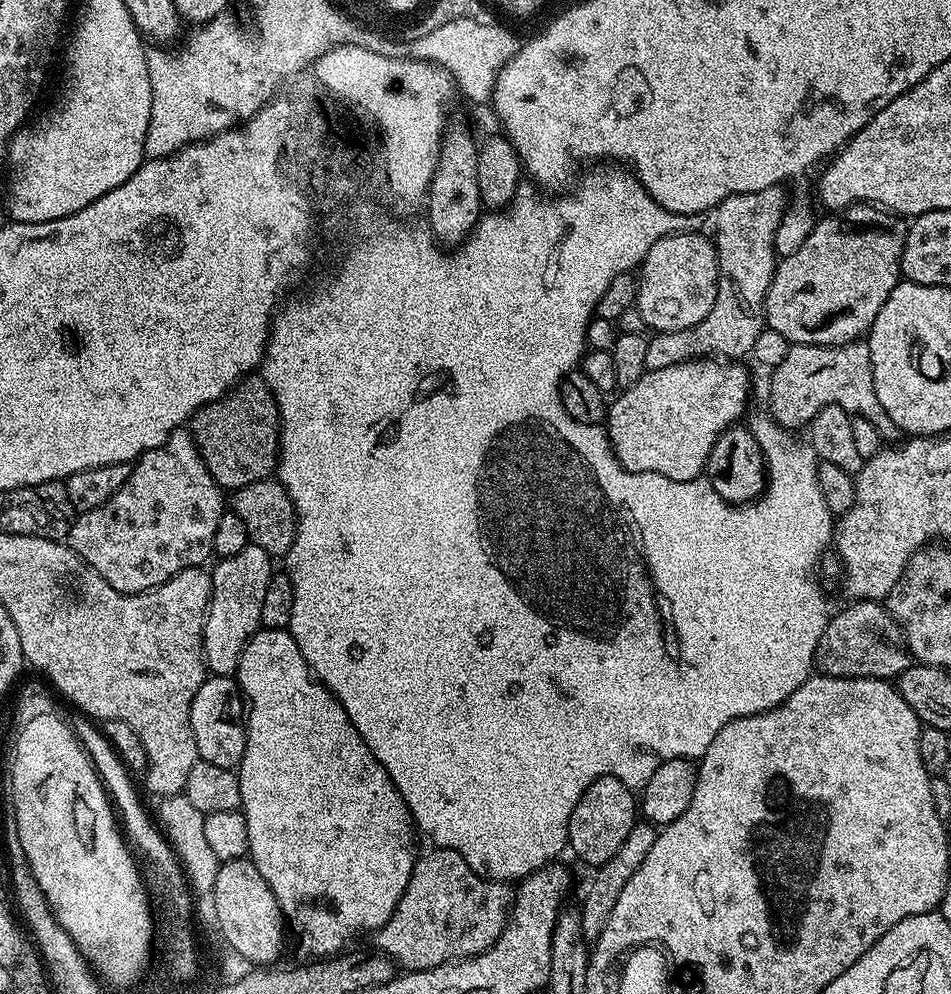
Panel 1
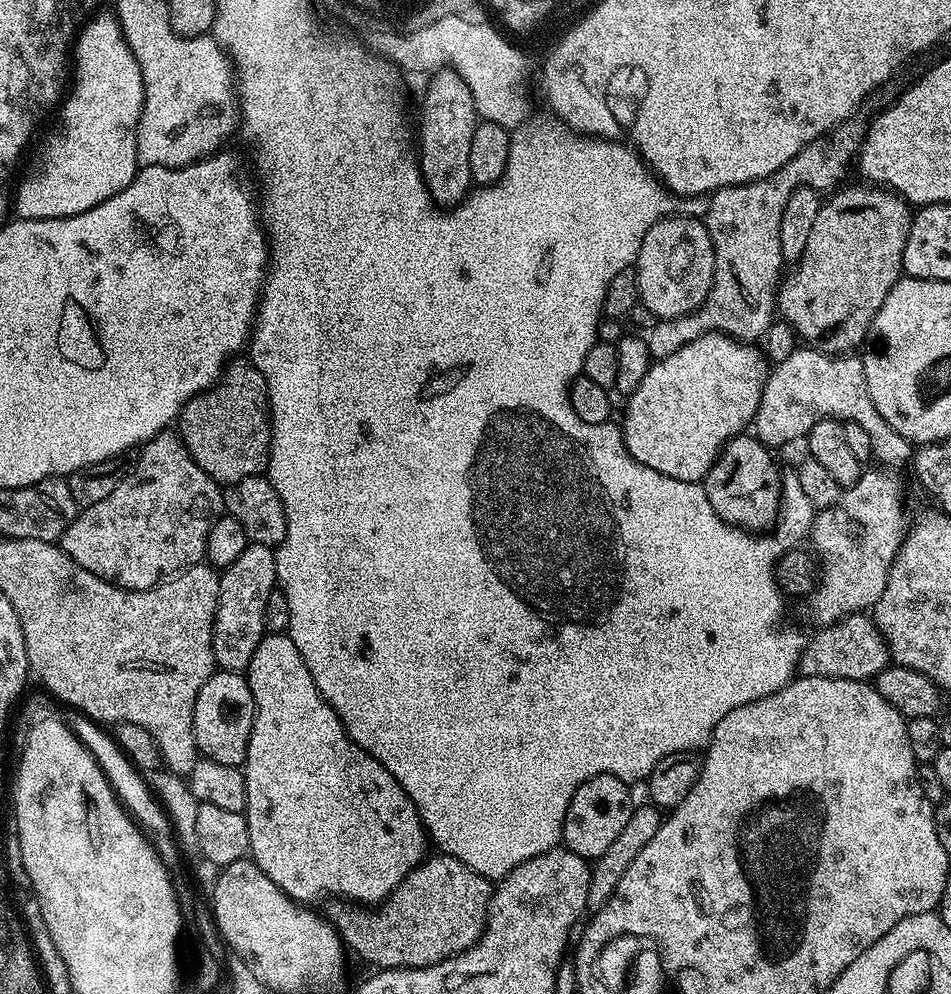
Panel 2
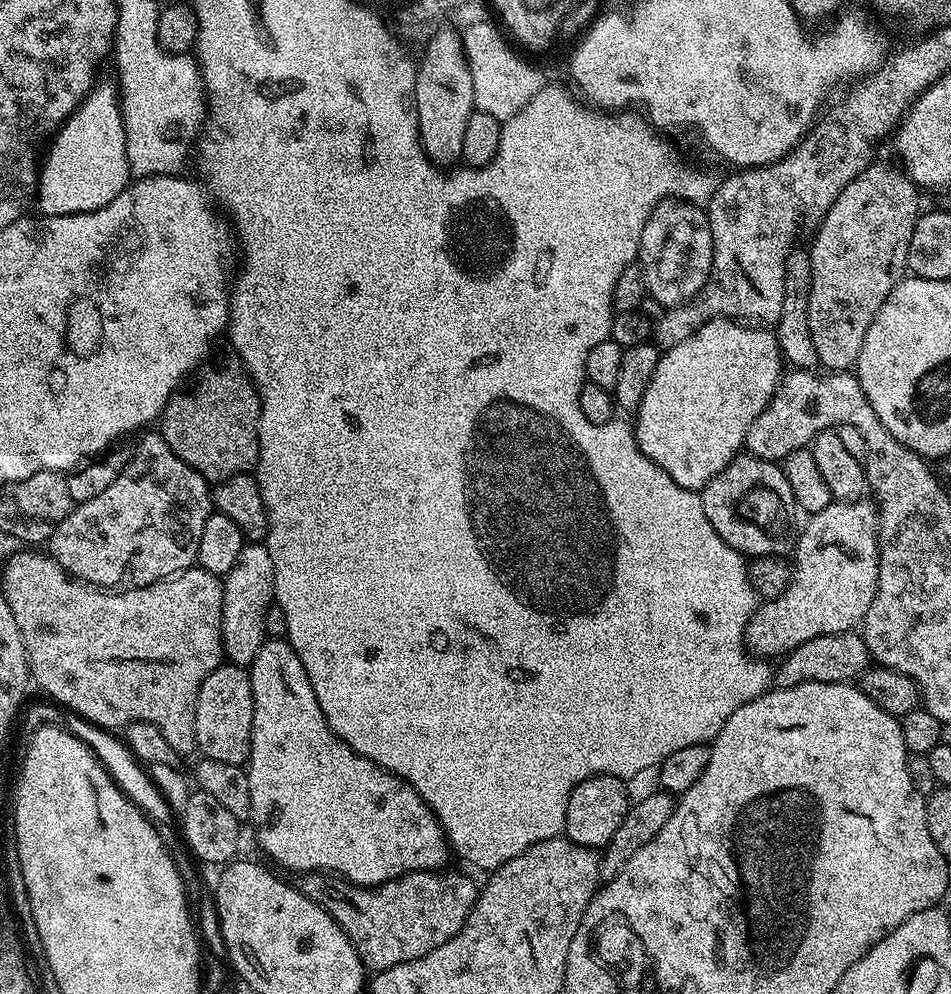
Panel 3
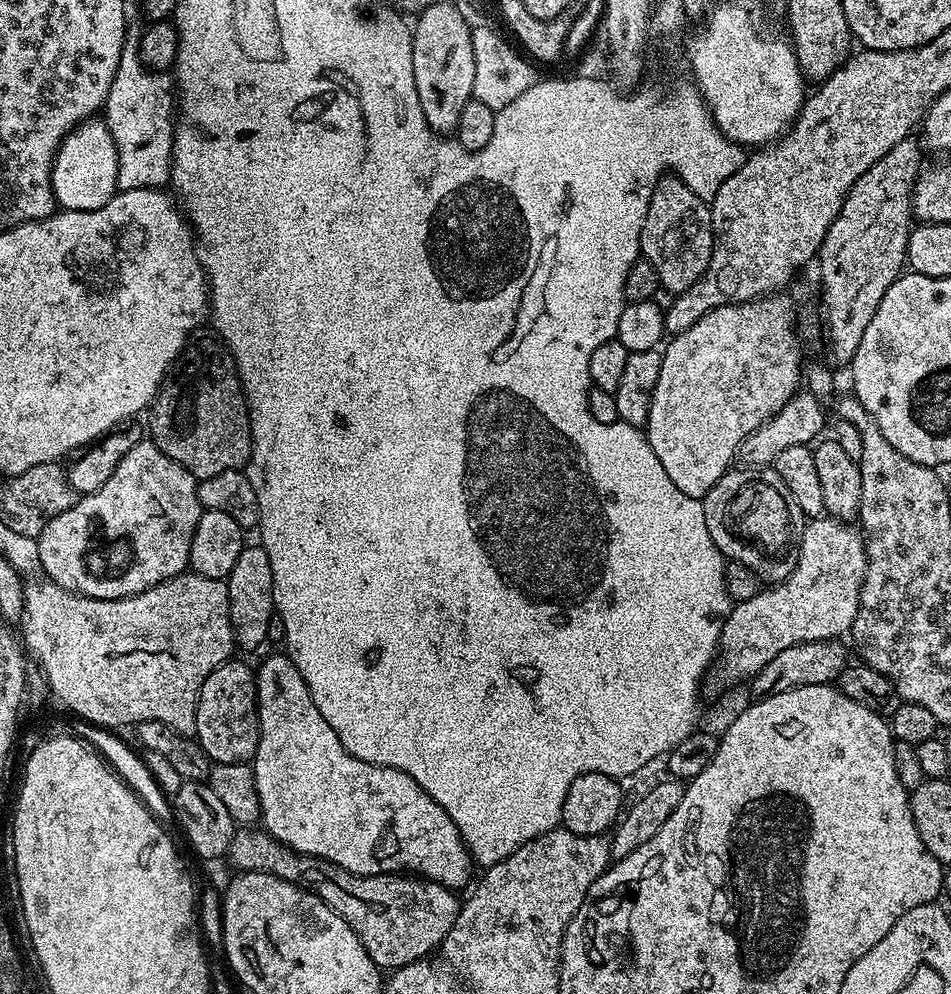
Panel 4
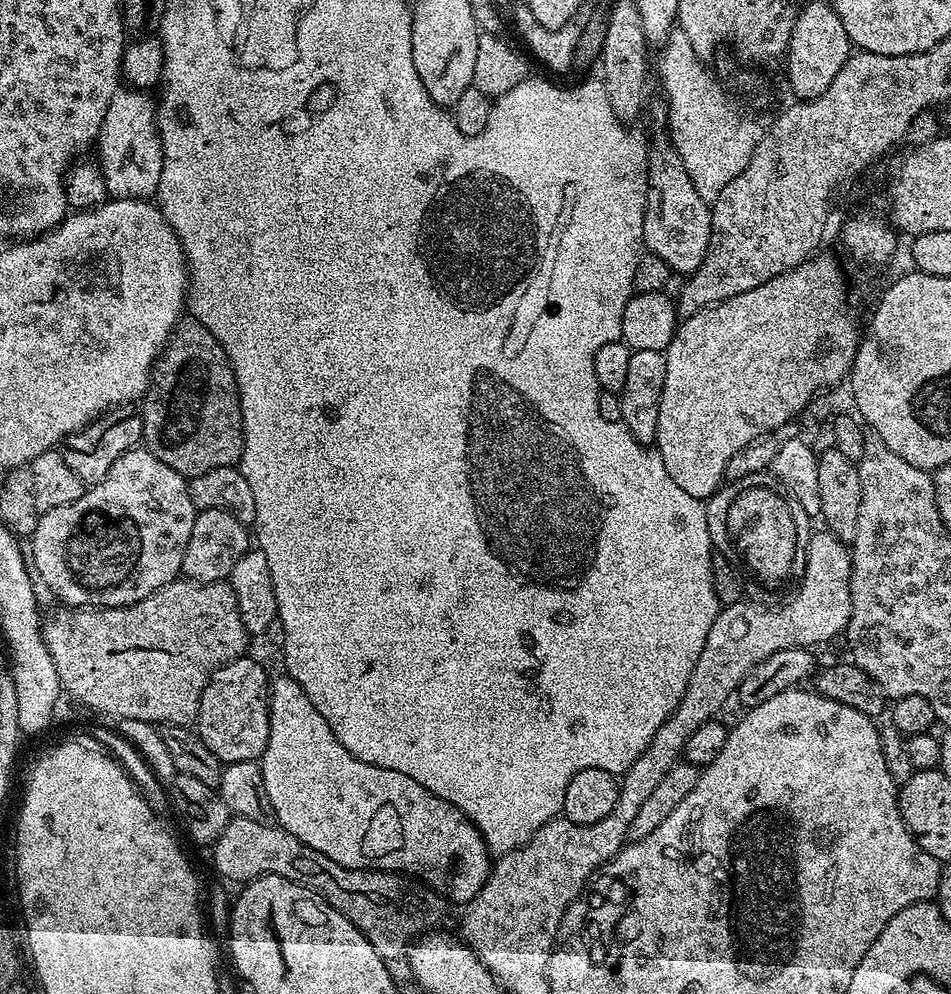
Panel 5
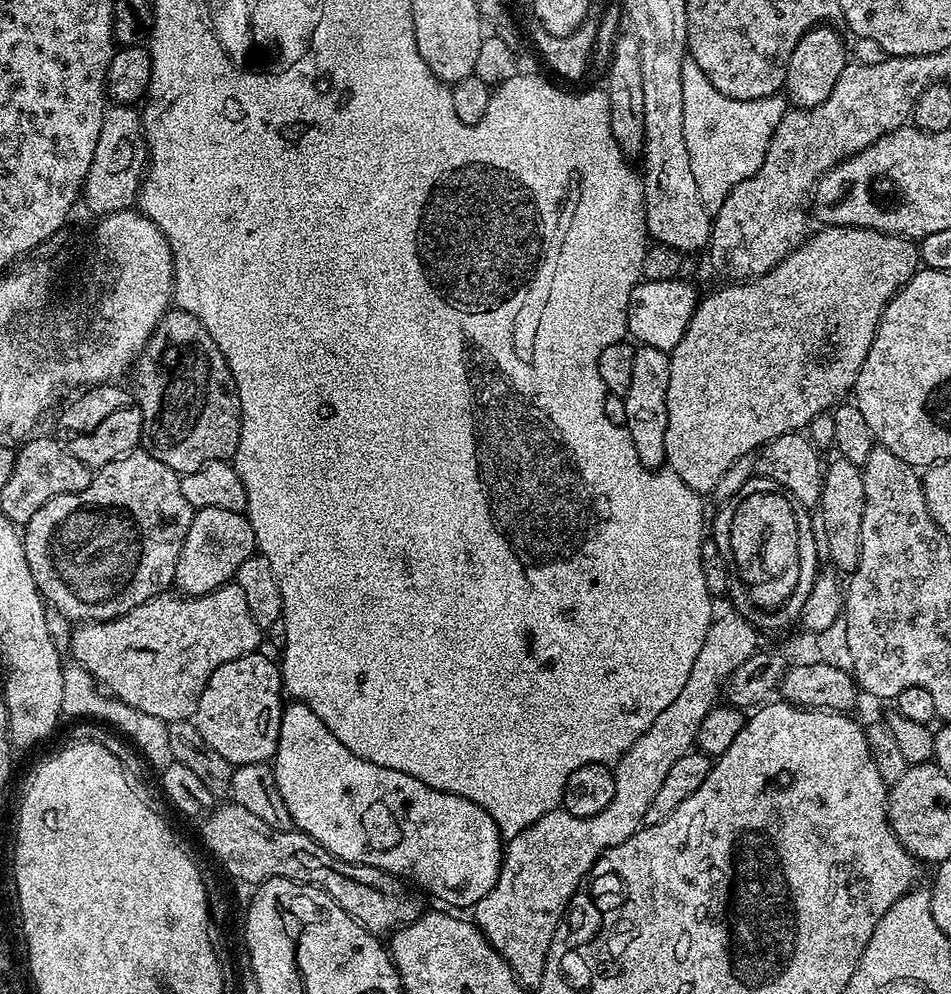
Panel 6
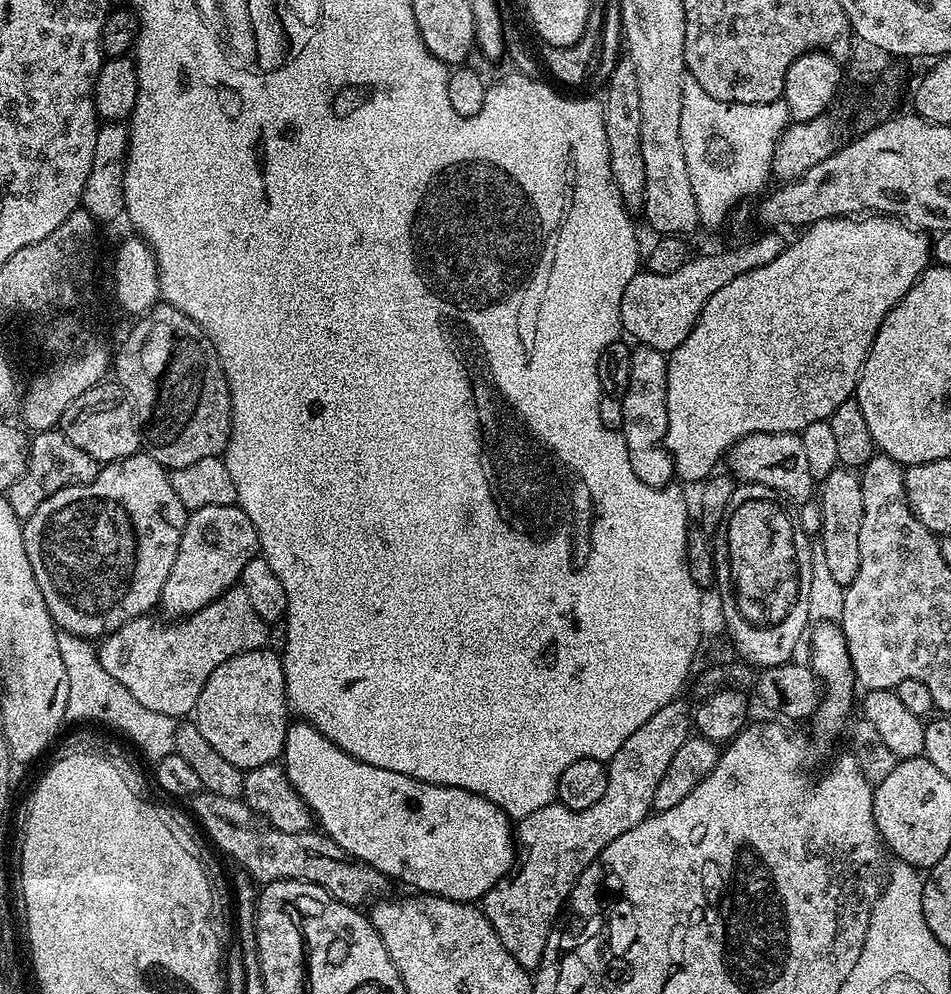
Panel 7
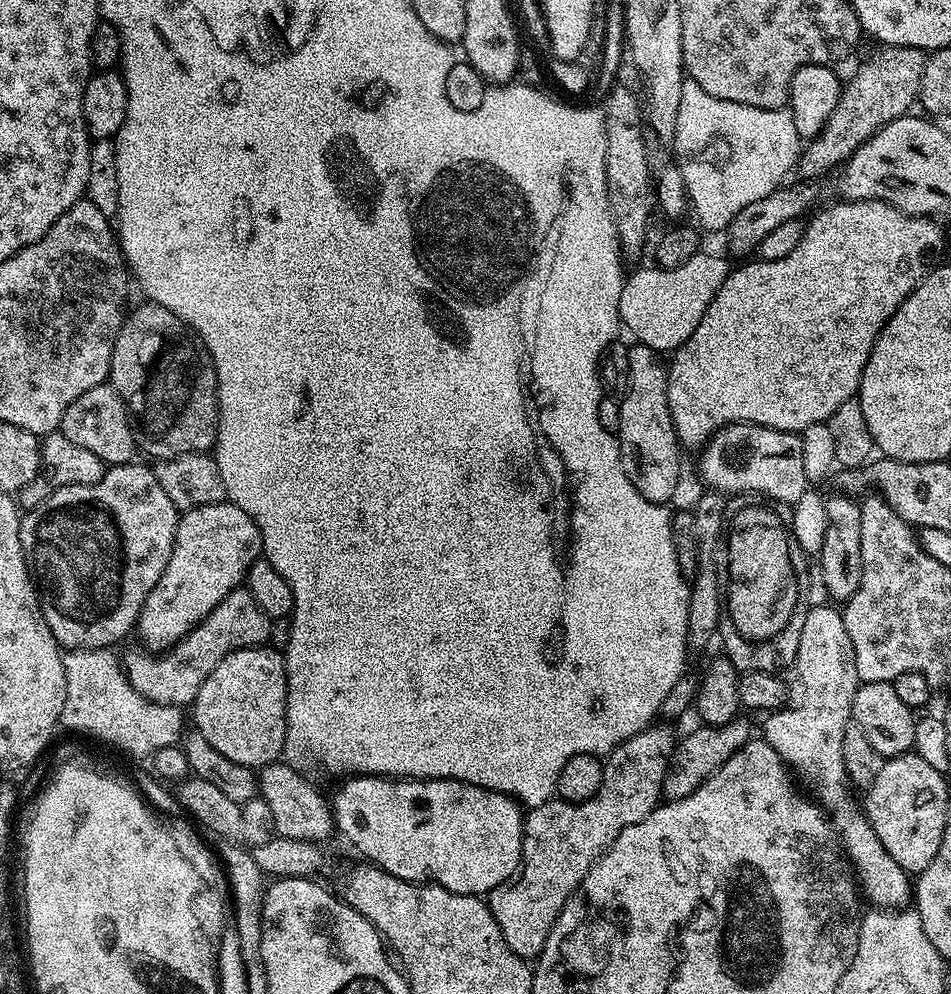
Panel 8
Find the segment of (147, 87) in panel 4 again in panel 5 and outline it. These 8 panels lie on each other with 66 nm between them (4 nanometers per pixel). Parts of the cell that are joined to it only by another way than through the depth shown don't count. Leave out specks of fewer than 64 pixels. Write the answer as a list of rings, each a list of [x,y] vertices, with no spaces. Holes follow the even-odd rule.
[[[121,87],[106,106],[102,130],[94,145],[100,151],[98,163],[106,182],[106,192],[113,200],[148,200],[155,197],[162,178],[162,142],[156,128],[156,104],[147,91]]]

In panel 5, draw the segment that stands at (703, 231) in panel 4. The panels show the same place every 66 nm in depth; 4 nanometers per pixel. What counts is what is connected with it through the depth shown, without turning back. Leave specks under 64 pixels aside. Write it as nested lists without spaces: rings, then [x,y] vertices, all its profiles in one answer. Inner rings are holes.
[[[667,135],[651,141],[648,150],[648,193],[644,207],[644,248],[658,254],[666,266],[672,268],[673,273],[691,274],[697,272],[708,253],[708,243],[712,233],[712,210],[703,198],[700,189],[694,186],[678,150],[673,146]]]

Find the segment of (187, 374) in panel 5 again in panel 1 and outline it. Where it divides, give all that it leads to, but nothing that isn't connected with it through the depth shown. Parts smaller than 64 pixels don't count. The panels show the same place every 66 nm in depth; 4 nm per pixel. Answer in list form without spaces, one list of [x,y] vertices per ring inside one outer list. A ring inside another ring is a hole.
[[[256,374],[239,381],[227,394],[219,396],[214,402],[202,406],[190,421],[190,431],[206,462],[216,487],[221,490],[235,490],[250,486],[250,482],[267,480],[277,471],[280,458],[280,411],[276,399],[266,382]]]

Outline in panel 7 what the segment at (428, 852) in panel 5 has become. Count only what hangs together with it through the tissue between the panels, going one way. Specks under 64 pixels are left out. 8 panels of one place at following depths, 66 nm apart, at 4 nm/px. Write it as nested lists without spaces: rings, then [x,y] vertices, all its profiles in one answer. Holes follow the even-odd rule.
[[[292,722],[288,725],[288,733],[284,739],[284,750],[282,753],[282,767],[284,773],[290,778],[294,790],[306,802],[306,806],[311,810],[315,823],[319,831],[325,836],[329,836],[347,856],[360,860],[363,864],[369,864],[374,870],[378,870],[383,876],[387,876],[389,881],[396,882],[401,880],[404,884],[409,884],[409,889],[415,890],[420,894],[430,896],[441,896],[447,900],[457,900],[460,904],[469,902],[483,901],[484,895],[490,891],[493,886],[507,876],[512,868],[514,859],[514,824],[509,820],[508,815],[494,802],[474,794],[470,790],[462,790],[454,786],[438,786],[437,784],[427,784],[421,780],[410,778],[406,774],[394,774],[394,770],[382,770],[382,766],[370,766],[358,758],[343,752],[334,742],[327,740],[323,734],[318,731],[313,724],[307,722]]]

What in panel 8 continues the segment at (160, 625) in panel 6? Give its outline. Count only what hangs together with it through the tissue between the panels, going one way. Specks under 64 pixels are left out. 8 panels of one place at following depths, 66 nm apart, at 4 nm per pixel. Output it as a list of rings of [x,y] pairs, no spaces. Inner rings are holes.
[[[247,587],[235,588],[190,634],[173,644],[163,654],[153,655],[151,651],[137,646],[122,656],[124,672],[127,673],[134,690],[140,691],[146,699],[156,703],[179,706],[191,705],[206,678],[232,652],[243,648],[259,648],[268,644],[272,621],[260,609],[258,602],[249,594]]]

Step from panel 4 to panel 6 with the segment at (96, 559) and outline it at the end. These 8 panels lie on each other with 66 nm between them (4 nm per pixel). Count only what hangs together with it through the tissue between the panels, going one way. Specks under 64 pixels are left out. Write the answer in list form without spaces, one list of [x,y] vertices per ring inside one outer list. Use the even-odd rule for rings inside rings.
[[[137,450],[121,456],[118,460],[110,461],[102,466],[93,475],[90,486],[81,492],[74,494],[62,494],[58,498],[50,498],[42,510],[30,518],[30,522],[23,525],[22,535],[24,538],[24,549],[26,550],[26,562],[30,562],[30,574],[34,574],[34,582],[38,586],[40,595],[45,601],[54,602],[58,610],[71,622],[95,622],[98,620],[113,620],[146,602],[150,598],[160,595],[161,592],[169,591],[176,579],[176,563],[182,554],[182,542],[186,542],[186,530],[190,530],[190,522],[194,515],[194,509],[186,497],[182,494],[180,476],[170,466],[158,462],[149,452]]]

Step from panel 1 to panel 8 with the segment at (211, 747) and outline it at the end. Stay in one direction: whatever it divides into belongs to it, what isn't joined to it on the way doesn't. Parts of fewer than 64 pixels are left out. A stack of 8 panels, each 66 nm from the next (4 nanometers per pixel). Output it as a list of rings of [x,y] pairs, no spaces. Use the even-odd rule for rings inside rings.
[[[271,646],[243,648],[230,653],[226,658],[222,658],[222,662],[218,662],[218,666],[214,666],[210,678],[206,678],[206,682],[202,682],[196,699],[190,705],[190,711],[192,711],[193,718],[196,719],[195,731],[200,732],[202,738],[206,738],[206,742],[210,742],[210,746],[214,746],[214,750],[218,750],[218,754],[222,754],[222,758],[230,758],[230,762],[241,764],[253,770],[265,768],[267,764],[277,763],[281,759],[284,750],[284,736],[288,732],[288,670],[285,657]]]

